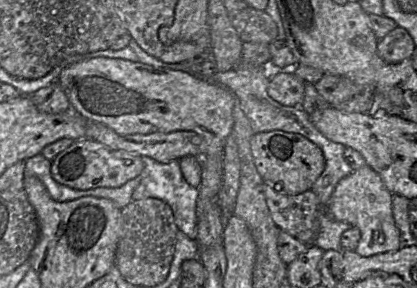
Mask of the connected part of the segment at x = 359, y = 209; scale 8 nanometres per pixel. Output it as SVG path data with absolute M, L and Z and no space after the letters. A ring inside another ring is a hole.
M364 166L353 170L337 183L326 205L326 213L334 220L347 222L360 230L360 240L354 250L357 254L372 256L393 252L401 244L392 214L392 196L380 176L369 166Z

